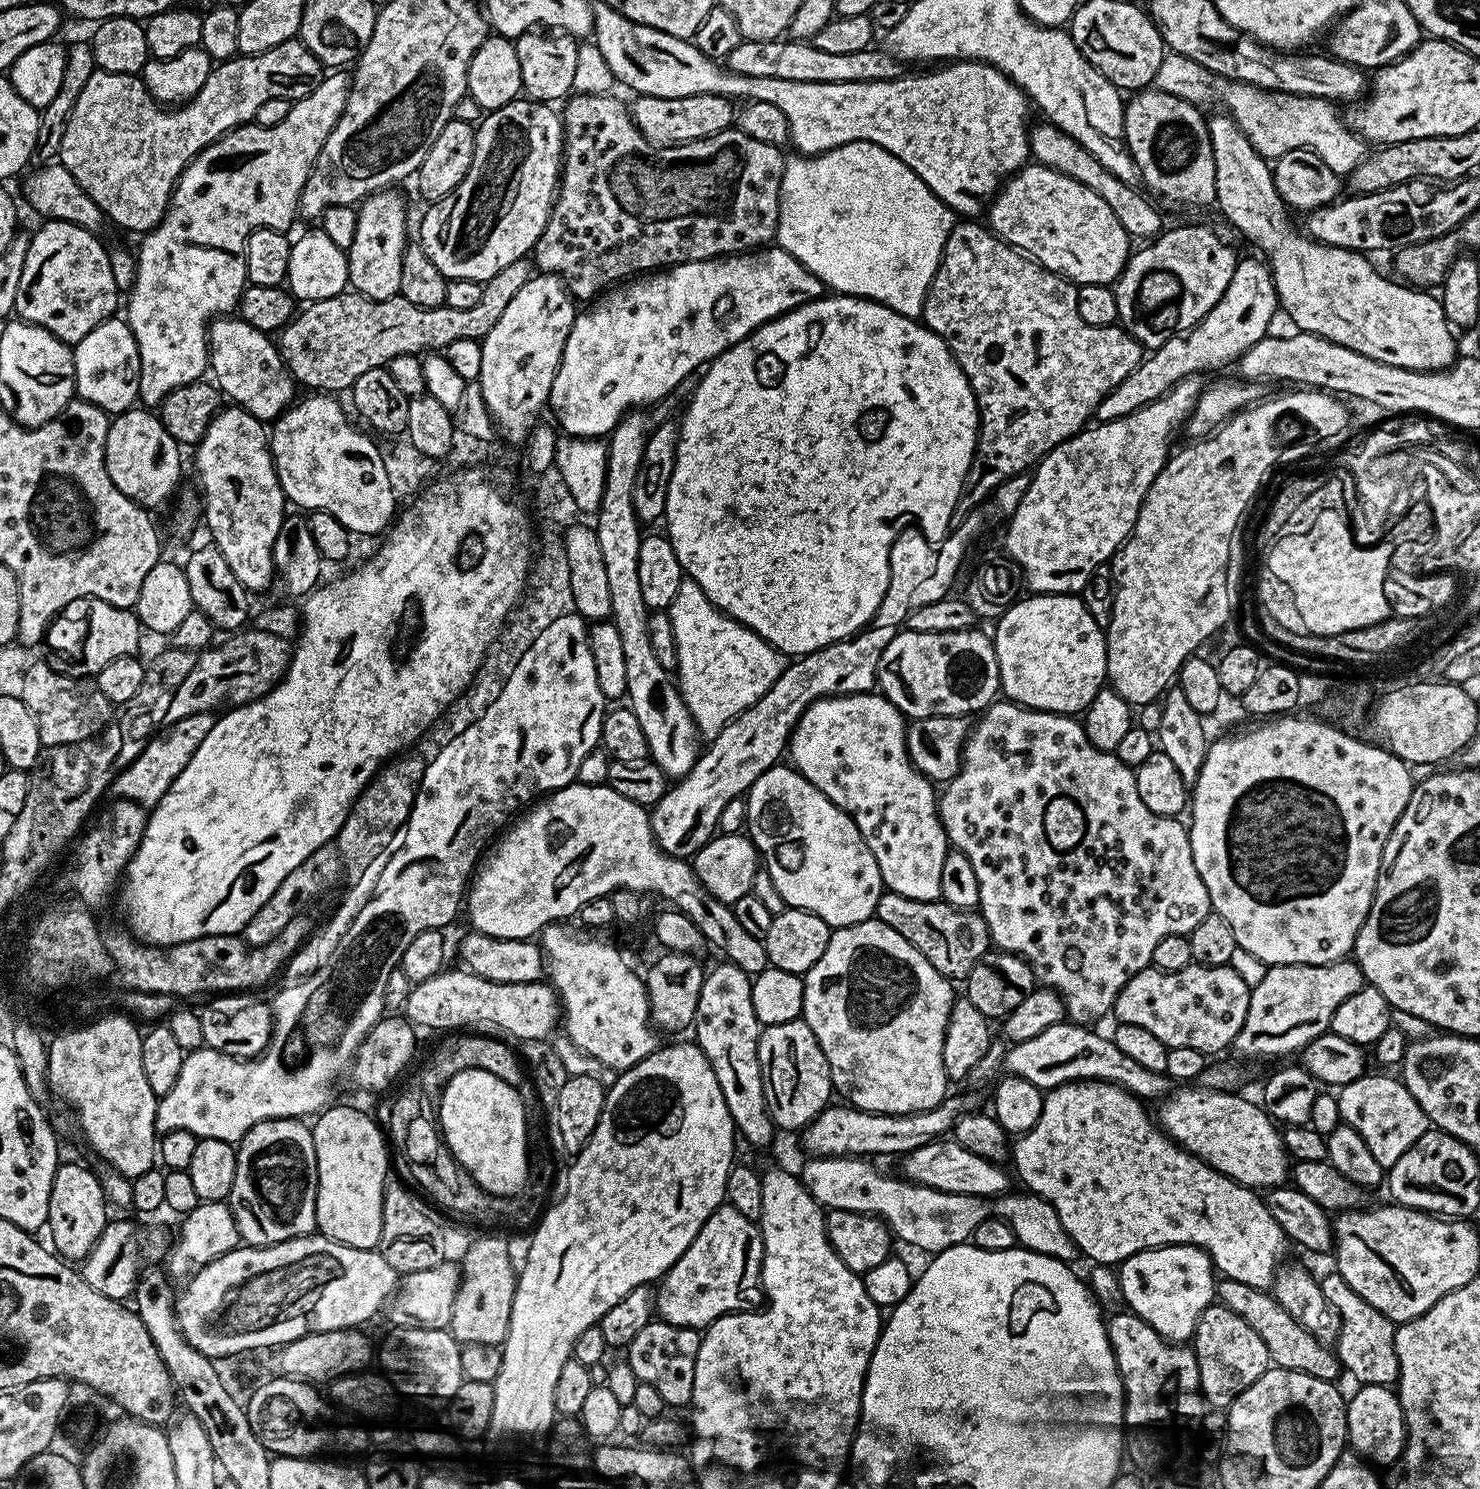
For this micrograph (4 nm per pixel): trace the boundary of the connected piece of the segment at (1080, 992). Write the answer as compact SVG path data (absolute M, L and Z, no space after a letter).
M1003 698L997 699L991 703L982 712L979 717L980 721L971 725L968 733L968 741L964 743L964 758L960 765L960 773L952 780L947 781L945 792L941 791L938 796L938 807L940 810L940 821L944 827L945 834L948 835L949 845L955 851L966 854L966 858L970 858L970 866L974 866L974 874L978 874L978 886L980 887L980 903L978 911L984 917L988 924L988 934L991 943L995 945L999 951L1012 952L1014 955L1022 956L1027 960L1033 970L1036 972L1037 981L1045 988L1051 988L1054 992L1059 992L1060 997L1064 1000L1065 1013L1075 1023L1085 1026L1095 1025L1095 1020L1100 1020L1104 1015L1111 1013L1116 1006L1116 999L1122 990L1122 986L1126 986L1126 982L1130 978L1134 978L1134 974L1138 974L1144 968L1149 967L1154 954L1154 946L1158 946L1158 942L1162 942L1162 938L1167 936L1187 936L1189 932L1194 930L1194 926L1198 926L1198 922L1202 922L1202 918L1206 918L1210 911L1208 902L1208 891L1202 882L1202 878L1198 874L1198 866L1194 866L1194 854L1190 850L1190 838L1188 837L1188 829L1179 819L1171 816L1156 816L1148 809L1146 802L1142 802L1142 798L1138 798L1138 786L1136 785L1136 774L1133 769L1129 768L1116 756L1115 752L1099 752L1094 746L1094 742L1090 742L1090 738L1086 734L1083 723L1079 719L1073 718L1068 714L1059 712L1039 712L1033 708L1024 708L1020 704L1013 704L1011 700Z

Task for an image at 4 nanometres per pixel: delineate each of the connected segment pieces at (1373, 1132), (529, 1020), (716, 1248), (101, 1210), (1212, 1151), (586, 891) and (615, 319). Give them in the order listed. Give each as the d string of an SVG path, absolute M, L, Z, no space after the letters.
M1371 1074L1359 1076L1354 1082L1339 1089L1338 1099L1341 1121L1358 1130L1358 1134L1362 1134L1362 1142L1370 1146L1370 1154L1374 1154L1374 1158L1378 1158L1378 1162L1386 1170L1392 1168L1394 1162L1398 1162L1398 1158L1402 1158L1402 1154L1406 1154L1406 1150L1410 1150L1410 1146L1414 1146L1414 1142L1418 1142L1418 1138L1422 1138L1424 1132L1429 1131L1428 1116L1422 1110L1422 1106L1414 1102L1414 1094L1410 1094L1410 1090L1397 1077L1395 1080L1392 1076L1371 1076Z
M445 970L438 973L434 978L415 985L408 1001L403 1006L402 1012L405 1017L417 1029L423 1028L452 1028L448 1030L460 1030L463 1026L471 1026L474 1022L492 1022L514 1034L516 1041L526 1039L538 1039L547 1041L557 1031L558 1021L562 1016L562 1009L558 1003L555 988L548 982L537 982L534 984L523 984L522 982L490 982L478 974L467 970L451 972Z
M727 1202L706 1218L694 1242L686 1246L686 1254L670 1266L655 1289L654 1308L659 1319L679 1328L703 1330L719 1316L741 1311L740 1272L748 1268L748 1228L749 1220Z
M61 1163L50 1190L47 1231L52 1231L51 1247L69 1262L83 1262L108 1225L110 1208L100 1185L99 1175L80 1164Z
M1188 1086L1185 1092L1173 1091L1159 1105L1158 1123L1171 1140L1192 1156L1197 1156L1214 1170L1229 1176L1234 1182L1244 1184L1253 1190L1267 1190L1281 1187L1290 1176L1290 1155L1284 1147L1284 1137L1271 1116L1256 1104L1236 1092L1213 1092L1211 1088Z
M573 782L533 803L520 818L516 825L513 823L507 830L501 831L483 853L478 871L467 889L466 912L468 908L468 920L475 931L494 938L526 940L543 932L550 924L567 921L567 916L575 917L586 902L599 896L611 896L617 888L629 888L631 892L641 894L657 892L662 899L672 900L671 907L687 914L690 922L698 926L705 941L713 944L724 955L721 957L727 958L742 971L755 974L769 967L764 941L753 938L739 925L729 905L708 895L687 859L668 856L660 849L652 833L649 809L645 805L622 798L618 790L609 788L607 784Z
M764 246L759 250L729 254L714 260L695 260L694 262L686 262L685 264L673 264L663 270L656 270L651 274L641 275L631 282L621 283L619 286L605 291L599 298L593 299L591 303L585 307L589 307L585 312L584 309L577 311L576 321L570 330L570 334L566 338L566 346L562 350L560 365L554 374L552 392L548 396L547 407L549 409L552 408L553 414L556 415L557 421L555 420L555 423L559 425L561 429L564 427L565 430L568 431L565 433L567 433L569 437L607 437L614 431L616 423L618 423L623 416L627 416L629 412L644 406L640 404L655 406L661 403L665 398L668 398L664 396L670 395L695 368L697 368L697 370L703 369L715 356L720 356L730 346L742 342L742 338L746 338L750 335L755 328L761 328L766 322L776 320L782 314L786 314L790 310L802 306L806 302L818 299L818 297L825 295L825 292L824 283L810 270L806 270L806 266L802 266L802 262L798 262L798 258L794 258L794 254L790 254L785 248L779 246Z

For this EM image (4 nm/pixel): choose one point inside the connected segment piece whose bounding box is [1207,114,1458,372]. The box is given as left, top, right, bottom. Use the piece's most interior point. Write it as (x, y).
(1328, 291)

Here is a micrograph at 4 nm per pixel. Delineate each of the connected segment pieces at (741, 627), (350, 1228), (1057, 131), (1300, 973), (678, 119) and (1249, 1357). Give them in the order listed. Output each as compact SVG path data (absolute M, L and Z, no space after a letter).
M685 578L678 586L678 594L674 594L674 602L666 609L670 622L674 626L674 642L676 643L675 675L678 677L680 696L692 720L696 723L696 731L701 737L711 738L722 731L725 724L732 721L733 716L745 712L778 678L786 667L785 657L777 648L773 648L756 633L737 620L731 620L720 609L713 606L710 598L698 586L698 582Z
M338 1104L325 1108L315 1117L311 1125L316 1151L316 1169L318 1170L316 1227L319 1235L328 1236L346 1246L375 1249L380 1243L382 1234L382 1198L384 1197L384 1185L389 1179L388 1156L390 1160L390 1152L386 1147L386 1136L381 1125L379 1128L366 1113L359 1112L356 1108L347 1108L344 1104Z
M1051 122L1043 123L1036 129L1033 127L1030 132L1030 156L1035 163L1045 164L1048 168L1074 178L1074 182L1082 182L1082 186L1094 190L1094 194L1098 194L1098 198L1102 198L1102 202L1106 202L1106 206L1114 210L1118 222L1122 222L1129 237L1136 239L1137 236L1140 242L1148 242L1160 236L1165 227L1164 220L1160 217L1159 210L1151 204L1153 201L1139 187L1122 182L1122 178L1110 174L1110 170L1106 170L1106 166L1102 166L1102 162L1098 162L1094 154L1086 151L1074 138L1067 136L1061 128Z
M1345 958L1332 964L1273 964L1268 969L1266 978L1252 988L1250 1006L1246 1010L1246 1022L1242 1022L1242 1030L1238 1030L1234 1041L1235 1055L1240 1058L1248 1056L1288 1056L1291 1052L1299 1053L1314 1038L1324 1035L1332 1026L1334 1010L1350 998L1350 994L1358 994L1358 990L1366 987L1362 970L1355 959Z
M694 94L682 98L637 95L635 99L630 104L630 115L642 135L656 146L683 146L691 140L713 136L733 127L736 119L733 101L718 94Z
M1214 1302L1202 1314L1196 1327L1194 1351L1200 1371L1200 1391L1203 1392L1205 1401L1216 1410L1228 1409L1236 1401L1238 1394L1242 1394L1242 1390L1258 1382L1258 1378L1262 1378L1262 1374L1270 1367L1266 1343L1262 1342L1262 1338L1258 1338L1258 1334L1254 1334L1251 1326L1246 1326L1244 1319L1234 1314L1234 1310L1219 1302Z

